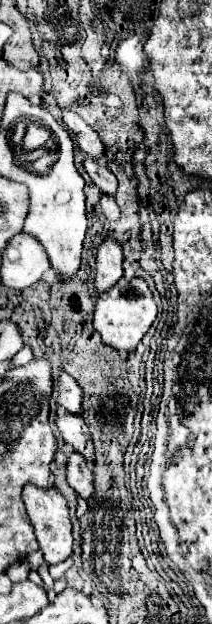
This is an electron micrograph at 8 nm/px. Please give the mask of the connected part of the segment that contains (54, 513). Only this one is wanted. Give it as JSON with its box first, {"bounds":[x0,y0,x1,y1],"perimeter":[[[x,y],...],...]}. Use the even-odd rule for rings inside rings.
{"bounds":[23,484,73,566],"perimeter":[[[27,484],[27,488],[23,490],[23,502],[27,506],[27,516],[35,530],[39,548],[45,560],[49,562],[49,566],[55,566],[67,560],[73,552],[73,536],[71,536],[71,522],[69,522],[69,504],[61,496],[61,492],[57,488],[41,490],[41,488],[33,488],[31,484]]]}

